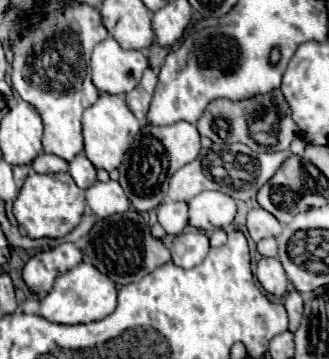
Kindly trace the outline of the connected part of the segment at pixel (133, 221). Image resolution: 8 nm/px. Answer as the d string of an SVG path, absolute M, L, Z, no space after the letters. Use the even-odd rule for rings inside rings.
M134 209L112 215L108 219L96 219L94 227L84 237L84 251L90 257L92 265L100 273L106 273L118 285L134 283L136 279L142 279L148 271L154 271L170 261L168 247L160 239L150 235L150 225Z

